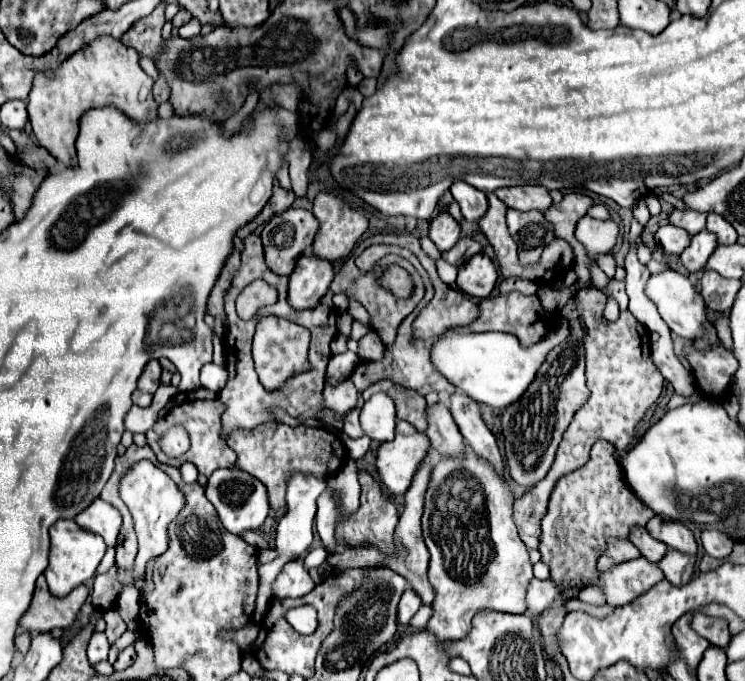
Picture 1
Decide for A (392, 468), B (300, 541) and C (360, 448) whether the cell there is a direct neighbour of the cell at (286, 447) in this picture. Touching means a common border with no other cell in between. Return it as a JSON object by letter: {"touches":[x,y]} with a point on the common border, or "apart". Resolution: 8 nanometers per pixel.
{"A":"apart","B":{"touches":[303,473]},"C":{"touches":[343,445]}}

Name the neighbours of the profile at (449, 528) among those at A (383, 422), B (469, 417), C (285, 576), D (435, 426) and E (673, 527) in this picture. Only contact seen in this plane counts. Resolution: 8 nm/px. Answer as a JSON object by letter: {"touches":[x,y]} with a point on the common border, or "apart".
{"A":"apart","B":{"touches":[485,459]},"C":"apart","D":{"touches":[454,455]},"E":"apart"}

